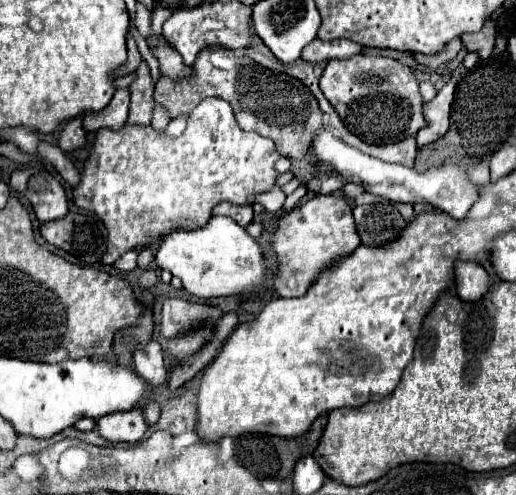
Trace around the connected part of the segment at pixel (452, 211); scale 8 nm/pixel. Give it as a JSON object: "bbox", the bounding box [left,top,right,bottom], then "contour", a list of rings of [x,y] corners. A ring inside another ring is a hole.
{"bbox":[312,125,478,219],"contour":[[[326,125],[324,131],[314,139],[312,149],[316,155],[316,165],[326,165],[340,173],[348,183],[362,183],[368,193],[386,197],[390,201],[398,203],[428,203],[454,219],[462,219],[472,203],[478,199],[476,185],[466,177],[466,173],[458,165],[442,165],[442,167],[430,167],[426,173],[418,173],[410,167],[386,163],[380,159],[374,159],[354,147],[348,147],[344,141],[336,139],[332,133],[332,127]]]}

